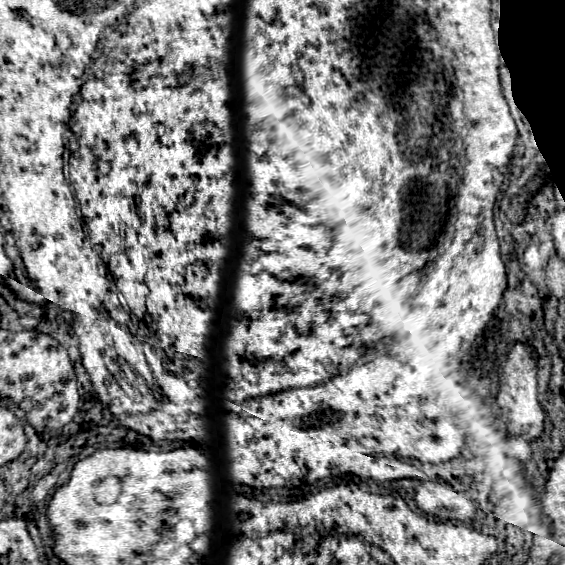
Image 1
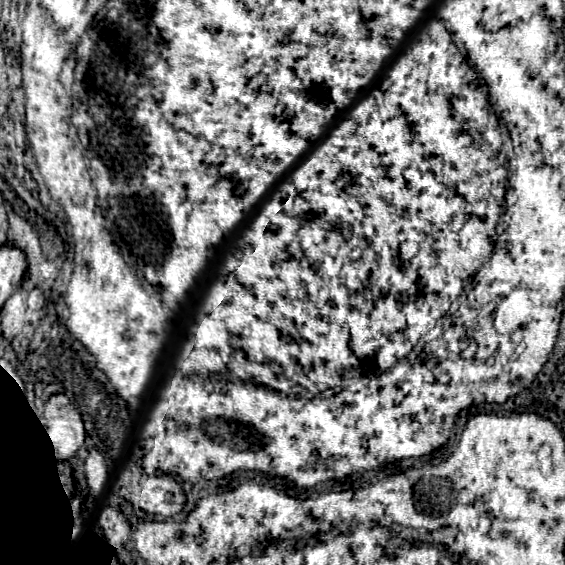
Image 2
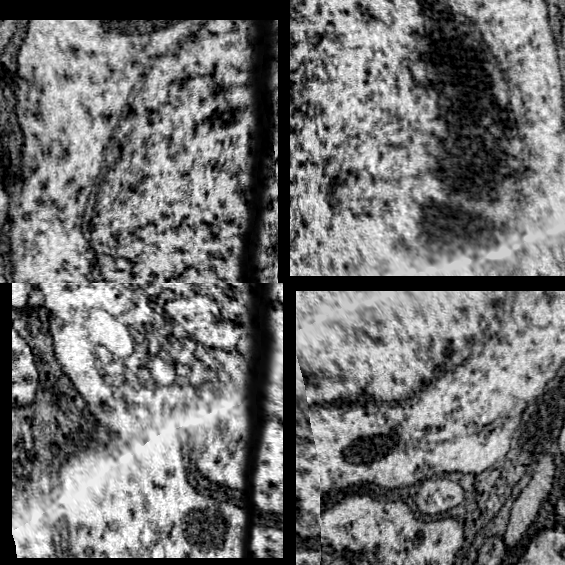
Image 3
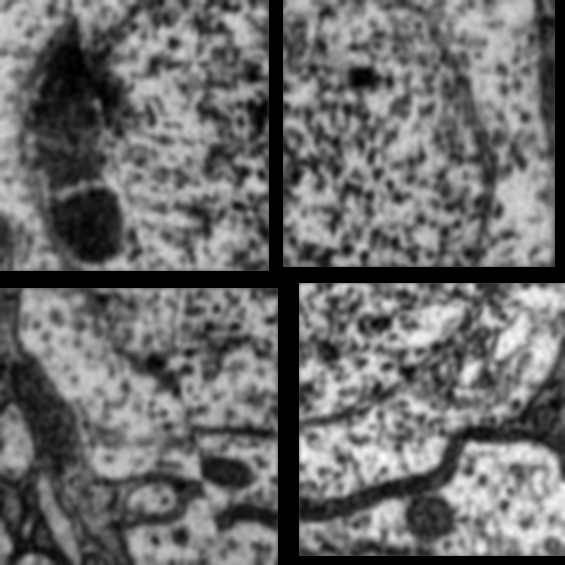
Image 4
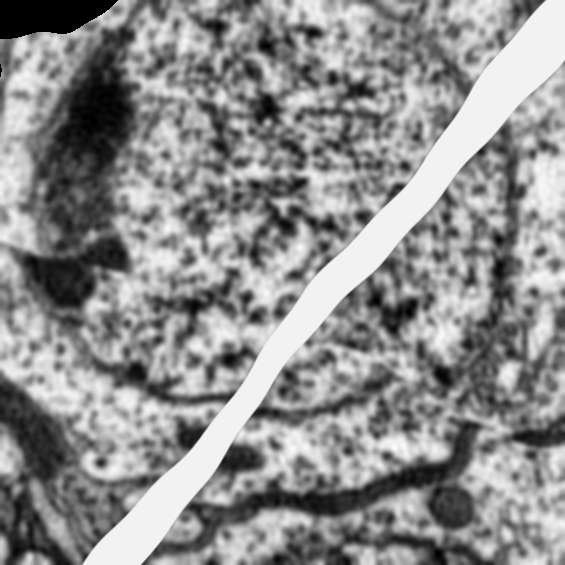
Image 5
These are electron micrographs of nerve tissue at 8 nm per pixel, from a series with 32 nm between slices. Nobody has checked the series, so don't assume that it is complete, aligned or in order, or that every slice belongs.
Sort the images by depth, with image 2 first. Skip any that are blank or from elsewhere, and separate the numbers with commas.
2, 3, 4, 5, 1

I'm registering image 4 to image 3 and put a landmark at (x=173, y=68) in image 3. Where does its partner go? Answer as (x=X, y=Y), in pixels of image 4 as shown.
(x=411, y=25)

